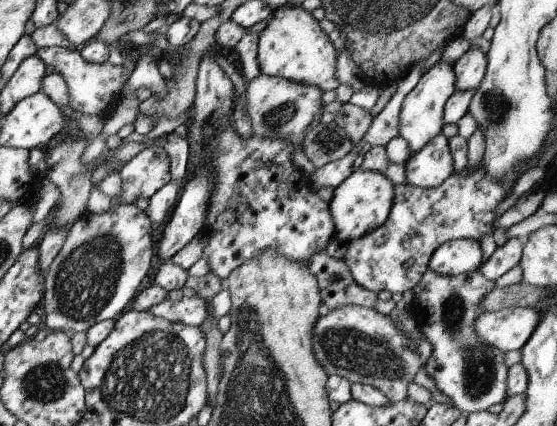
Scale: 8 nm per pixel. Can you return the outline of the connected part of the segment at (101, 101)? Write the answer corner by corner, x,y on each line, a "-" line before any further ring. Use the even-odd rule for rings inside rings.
57,46
41,47
36,50
36,57
43,61
44,65
54,66
54,71
62,75
68,89
68,107
82,115
98,115
107,118
108,112
112,112
120,93
120,87
124,85
126,77
133,70
134,62
126,59
123,65
112,65
109,62
100,64
85,62
79,54
78,48
62,48

